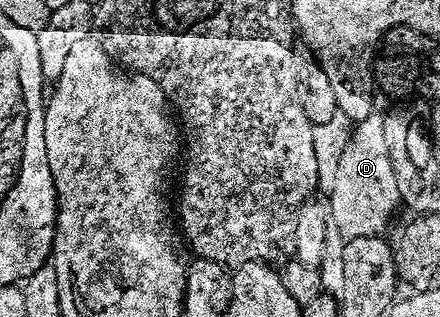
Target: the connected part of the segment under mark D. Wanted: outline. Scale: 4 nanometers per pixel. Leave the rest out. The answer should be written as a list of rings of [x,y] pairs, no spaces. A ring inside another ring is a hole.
[[[371,114],[351,129],[348,144],[338,157],[334,188],[330,193],[330,217],[345,238],[375,236],[383,233],[384,223],[401,203],[394,170],[390,170],[390,154],[386,154],[386,138],[382,135],[384,120]]]

